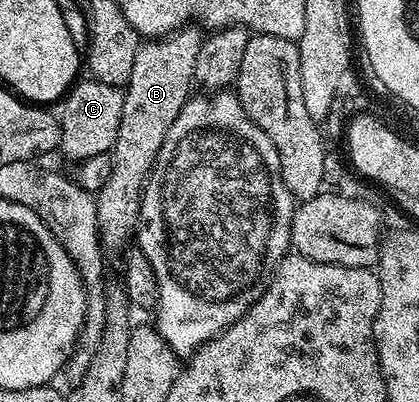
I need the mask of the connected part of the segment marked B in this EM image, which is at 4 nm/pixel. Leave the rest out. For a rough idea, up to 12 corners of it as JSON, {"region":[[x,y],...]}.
{"region":[[204,38],[139,46],[113,171],[95,197],[99,242],[126,250],[161,143],[196,84]]}

